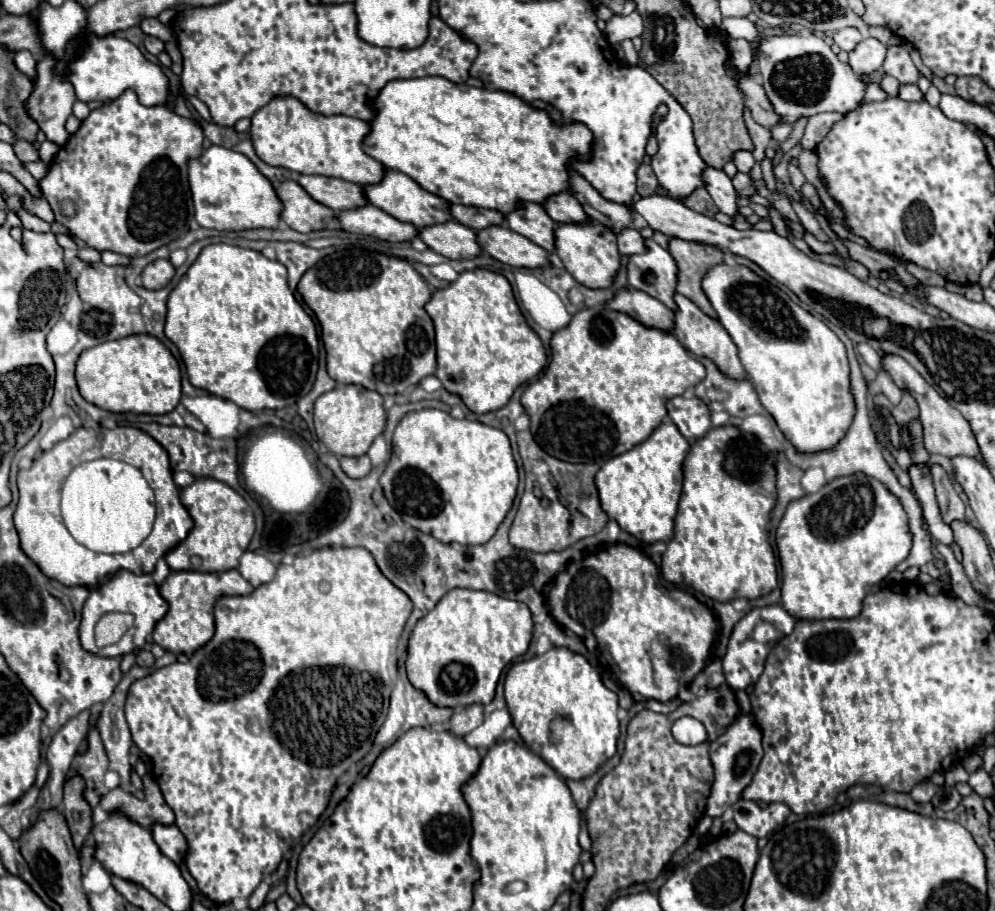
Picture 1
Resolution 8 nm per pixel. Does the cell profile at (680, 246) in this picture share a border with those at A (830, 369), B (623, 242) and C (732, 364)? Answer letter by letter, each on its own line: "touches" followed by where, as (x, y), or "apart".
A: touches (703, 290)
B: apart
C: touches (696, 305)

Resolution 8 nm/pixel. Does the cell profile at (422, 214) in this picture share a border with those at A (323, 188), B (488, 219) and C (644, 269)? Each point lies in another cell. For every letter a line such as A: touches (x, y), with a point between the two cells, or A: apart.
A: touches (363, 194)
B: touches (449, 211)
C: apart

